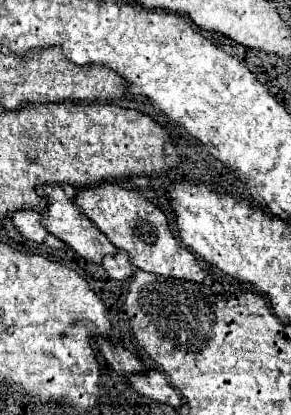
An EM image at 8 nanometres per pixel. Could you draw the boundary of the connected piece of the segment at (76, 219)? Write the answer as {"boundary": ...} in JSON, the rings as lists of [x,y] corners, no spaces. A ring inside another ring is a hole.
{"boundary":[[[40,186],[36,188],[40,194],[44,194],[48,198],[48,208],[44,210],[44,226],[48,228],[48,232],[52,232],[56,238],[60,238],[62,242],[66,242],[80,258],[88,260],[88,262],[96,262],[100,264],[104,260],[104,256],[114,256],[116,248],[112,246],[112,242],[82,214],[82,210],[64,194],[64,190],[60,186]]]}

